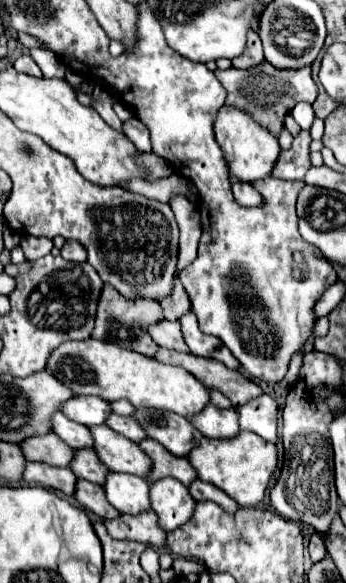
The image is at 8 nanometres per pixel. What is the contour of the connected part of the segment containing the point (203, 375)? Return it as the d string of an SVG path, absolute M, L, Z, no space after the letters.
M159 348L155 358L163 364L173 364L173 366L185 368L195 378L199 378L207 388L223 392L235 408L239 408L241 404L247 404L251 398L257 398L263 394L263 390L255 382L247 380L241 372L229 370L225 364L215 362L211 358L201 358L195 354L179 354L179 352L171 352L167 348Z

